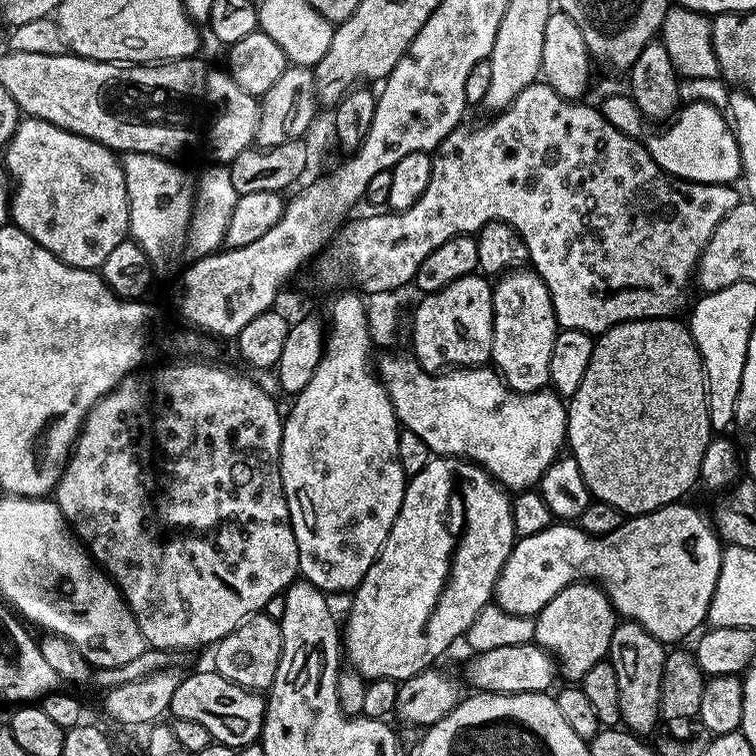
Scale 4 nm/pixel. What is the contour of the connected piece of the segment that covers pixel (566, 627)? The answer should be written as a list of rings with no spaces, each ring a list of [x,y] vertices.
[[[581,582],[566,586],[535,617],[535,643],[545,648],[558,665],[565,681],[583,681],[586,670],[608,655],[610,638],[618,623],[618,613],[608,600],[604,589],[595,582]]]

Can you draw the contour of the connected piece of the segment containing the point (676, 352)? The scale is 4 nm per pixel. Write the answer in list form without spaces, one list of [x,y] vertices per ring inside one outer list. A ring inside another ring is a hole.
[[[661,318],[658,320],[627,320],[625,324],[614,326],[608,332],[599,333],[598,339],[592,345],[592,357],[590,366],[586,366],[586,374],[582,377],[582,386],[567,401],[568,410],[568,439],[567,447],[570,454],[578,462],[582,469],[582,478],[586,478],[586,486],[592,491],[593,497],[610,506],[614,506],[625,517],[644,516],[647,512],[653,512],[659,508],[665,508],[667,504],[674,504],[685,499],[684,496],[696,480],[701,479],[700,467],[704,461],[704,455],[708,449],[709,440],[713,439],[712,423],[708,417],[708,397],[704,383],[704,364],[700,361],[700,351],[692,340],[692,334],[683,323],[679,324],[676,318]]]

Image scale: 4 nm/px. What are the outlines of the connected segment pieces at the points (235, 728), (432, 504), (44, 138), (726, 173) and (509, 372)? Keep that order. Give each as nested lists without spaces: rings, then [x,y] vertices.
[[[208,670],[196,672],[193,676],[185,675],[181,679],[178,690],[174,690],[170,712],[177,720],[187,718],[190,722],[206,726],[215,743],[239,750],[259,741],[260,731],[264,729],[265,703],[261,693],[251,692],[248,688],[222,678],[215,670]]]
[[[436,456],[429,460],[428,464],[418,474],[414,474],[404,485],[404,497],[402,498],[402,510],[398,510],[398,518],[370,570],[366,570],[366,578],[351,593],[352,609],[348,612],[348,621],[342,624],[342,652],[347,663],[355,668],[357,672],[369,680],[395,680],[403,682],[416,676],[419,672],[433,667],[436,659],[455,642],[465,635],[478,614],[488,604],[493,603],[496,595],[496,583],[502,574],[502,568],[506,566],[506,558],[510,558],[512,547],[516,544],[518,537],[514,526],[514,514],[512,513],[512,502],[509,493],[496,479],[479,464],[470,460],[454,456]]]
[[[31,118],[21,119],[14,130],[8,147],[3,149],[7,175],[14,178],[10,192],[10,220],[38,246],[50,250],[62,262],[75,268],[98,270],[106,257],[118,246],[118,242],[129,239],[130,206],[126,194],[126,178],[121,157],[104,144],[85,136],[62,130],[50,122]]]
[[[684,104],[665,128],[665,132],[656,132],[646,140],[648,152],[663,172],[695,184],[732,184],[741,179],[740,147],[729,117],[721,109]]]
[[[535,270],[505,272],[495,281],[492,290],[494,302],[494,338],[491,363],[508,387],[515,392],[538,392],[549,387],[550,350],[558,331],[554,302],[546,282]]]

